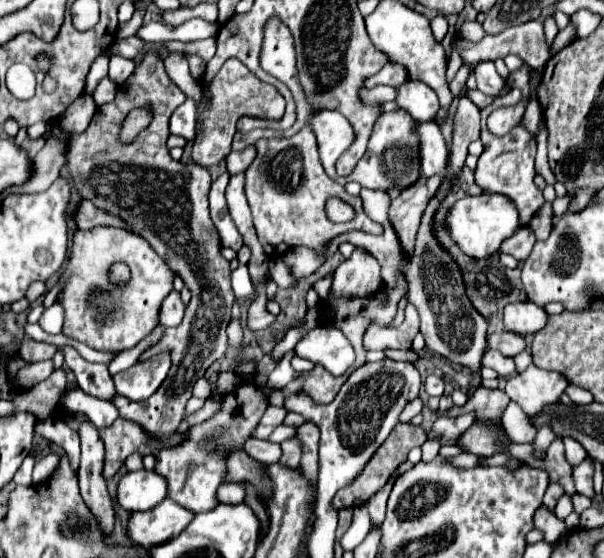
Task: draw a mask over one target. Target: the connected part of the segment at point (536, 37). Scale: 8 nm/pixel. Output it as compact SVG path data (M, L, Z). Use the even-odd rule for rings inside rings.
M528 21L498 35L486 35L480 43L458 39L458 51L466 65L474 65L478 61L492 61L514 53L530 67L542 69L550 59L550 53L544 43L542 21Z

